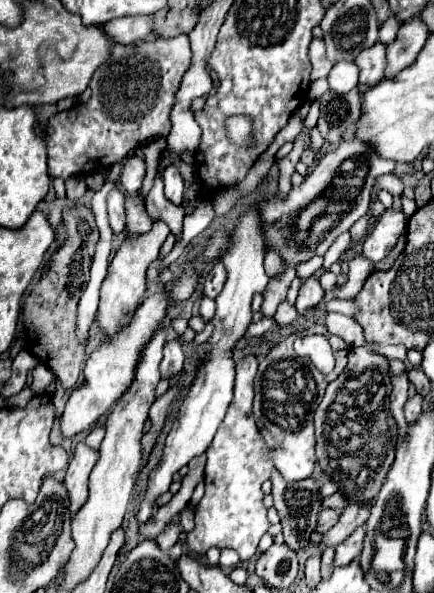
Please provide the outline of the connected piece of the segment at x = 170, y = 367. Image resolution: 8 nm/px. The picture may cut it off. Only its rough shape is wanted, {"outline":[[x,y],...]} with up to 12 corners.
{"outline":[[180,340],[166,342],[160,364],[162,378],[182,372],[184,354]]}

